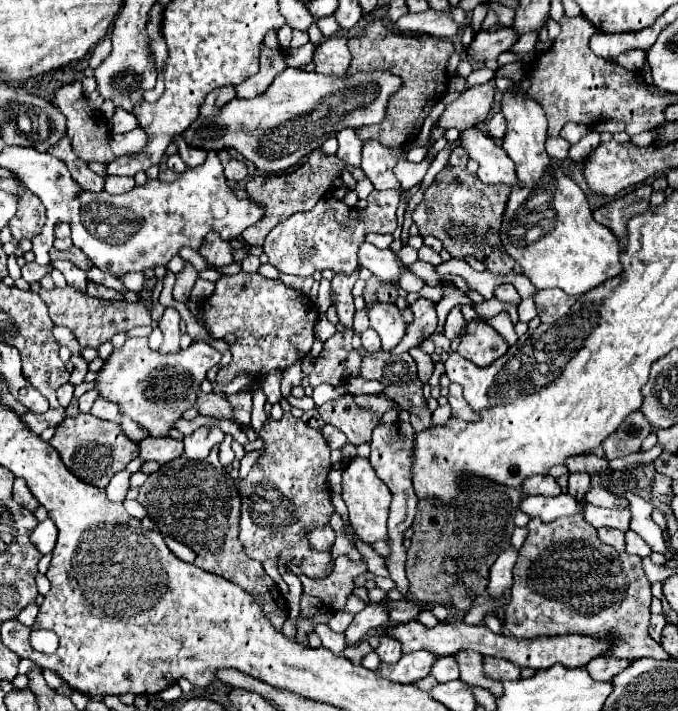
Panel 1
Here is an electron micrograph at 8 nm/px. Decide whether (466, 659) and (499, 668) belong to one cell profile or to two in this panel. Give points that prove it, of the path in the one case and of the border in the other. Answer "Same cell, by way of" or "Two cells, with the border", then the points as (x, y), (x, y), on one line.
Two cells, with the border (485, 656), (484, 669), (486, 675), (489, 675), (492, 679), (495, 679), (496, 681), (503, 682)

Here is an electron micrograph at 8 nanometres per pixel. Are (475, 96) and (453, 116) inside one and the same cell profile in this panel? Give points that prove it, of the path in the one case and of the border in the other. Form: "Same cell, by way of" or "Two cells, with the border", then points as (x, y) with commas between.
Same cell, by way of (465, 107)

